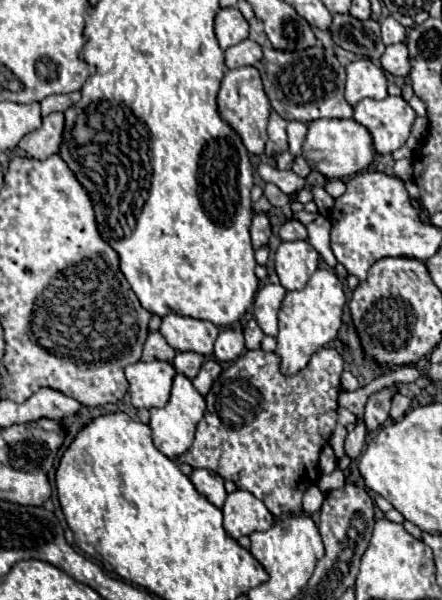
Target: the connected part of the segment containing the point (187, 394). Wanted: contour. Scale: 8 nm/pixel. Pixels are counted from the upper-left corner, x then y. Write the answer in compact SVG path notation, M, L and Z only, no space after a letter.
M177 374L173 380L173 390L171 390L171 398L169 398L167 406L151 408L149 412L151 412L149 426L153 430L153 442L155 442L157 450L163 452L169 460L177 460L193 444L195 428L205 414L205 398L195 390L195 386L191 384L191 380L187 380L187 376Z

